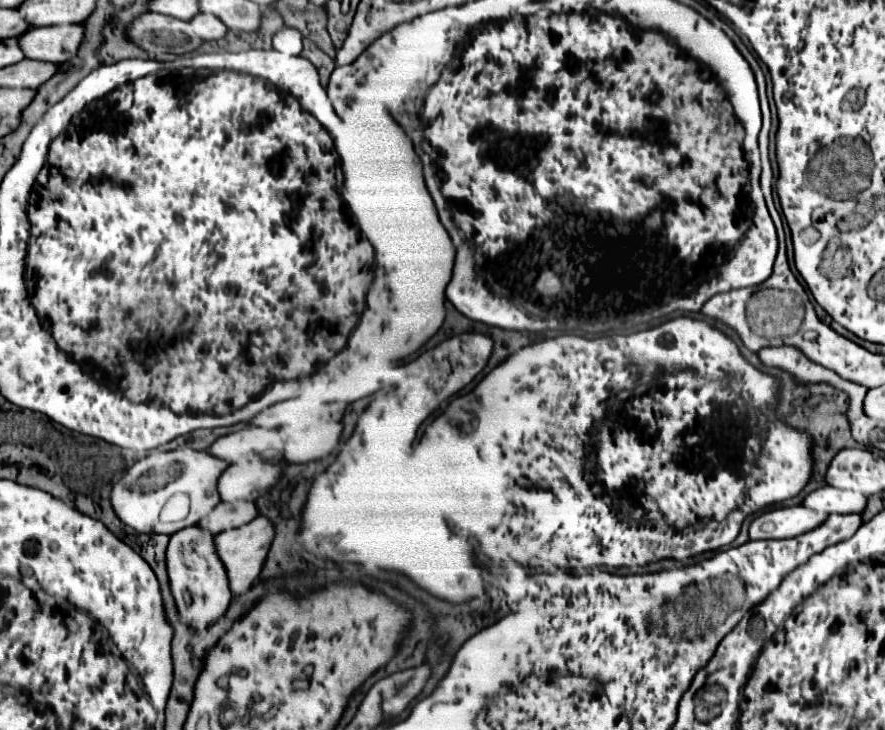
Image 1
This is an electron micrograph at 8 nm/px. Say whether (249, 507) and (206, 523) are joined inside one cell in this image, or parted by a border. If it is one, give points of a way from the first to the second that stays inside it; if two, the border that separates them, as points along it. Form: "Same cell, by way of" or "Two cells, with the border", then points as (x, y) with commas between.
Same cell, by way of (228, 516)

